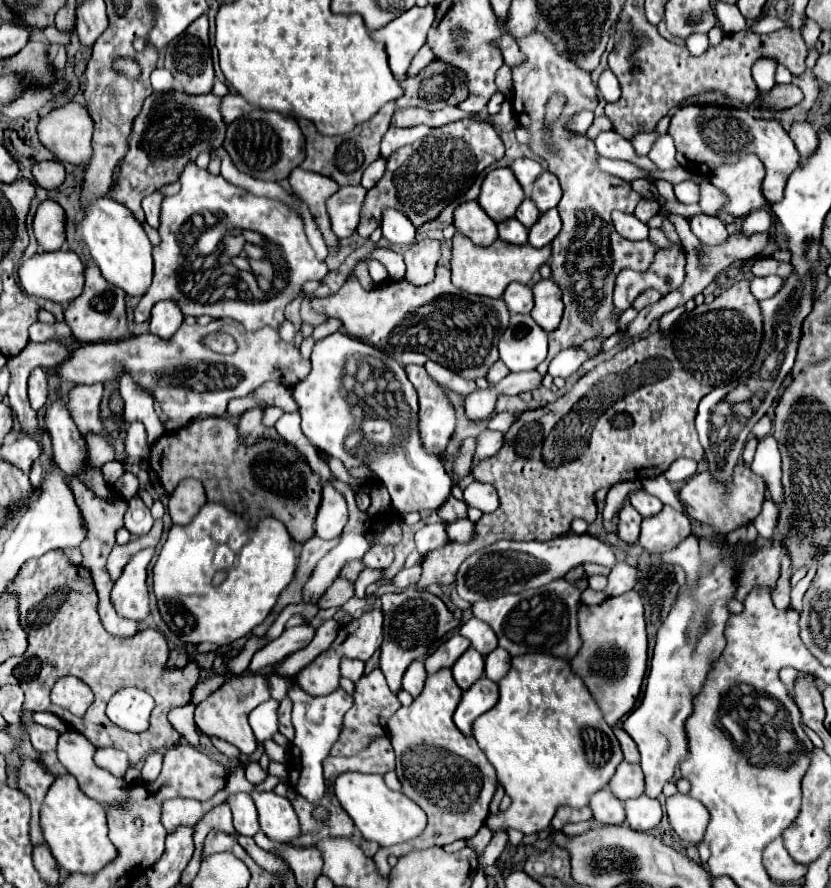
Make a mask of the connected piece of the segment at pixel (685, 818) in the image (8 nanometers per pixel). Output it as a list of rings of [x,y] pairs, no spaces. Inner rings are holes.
[[[676,792],[666,800],[666,812],[670,826],[682,840],[692,844],[698,844],[702,840],[708,826],[708,810],[702,802]]]

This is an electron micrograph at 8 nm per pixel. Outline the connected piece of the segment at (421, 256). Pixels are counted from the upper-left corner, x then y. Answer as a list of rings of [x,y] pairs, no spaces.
[[[422,240],[416,246],[408,248],[404,254],[406,262],[406,280],[414,286],[422,286],[432,282],[434,268],[440,258],[440,242],[438,240]]]

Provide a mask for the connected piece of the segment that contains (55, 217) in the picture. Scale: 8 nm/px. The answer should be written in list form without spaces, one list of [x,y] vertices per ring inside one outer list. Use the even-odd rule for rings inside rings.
[[[44,200],[34,216],[34,234],[46,252],[60,250],[64,244],[64,210],[54,200]]]

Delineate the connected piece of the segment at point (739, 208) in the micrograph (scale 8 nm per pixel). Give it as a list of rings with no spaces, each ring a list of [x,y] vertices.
[[[746,154],[734,164],[718,166],[710,178],[710,182],[728,198],[724,212],[736,218],[766,204],[762,196],[762,180],[764,166],[754,154]]]

